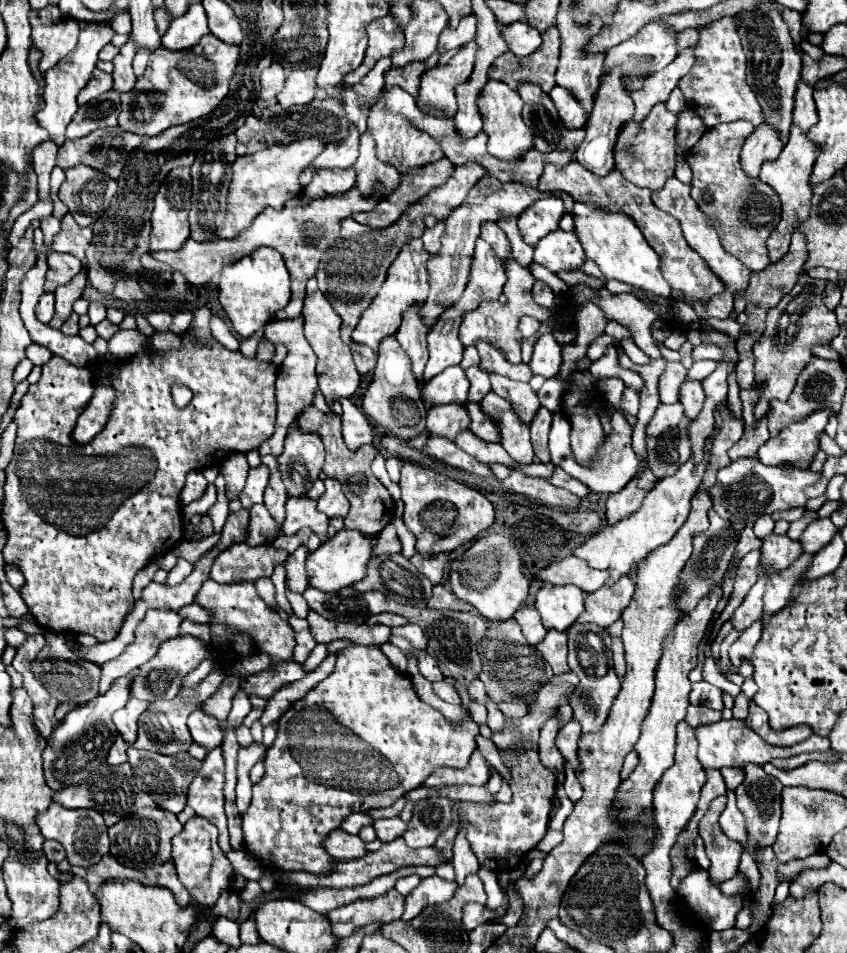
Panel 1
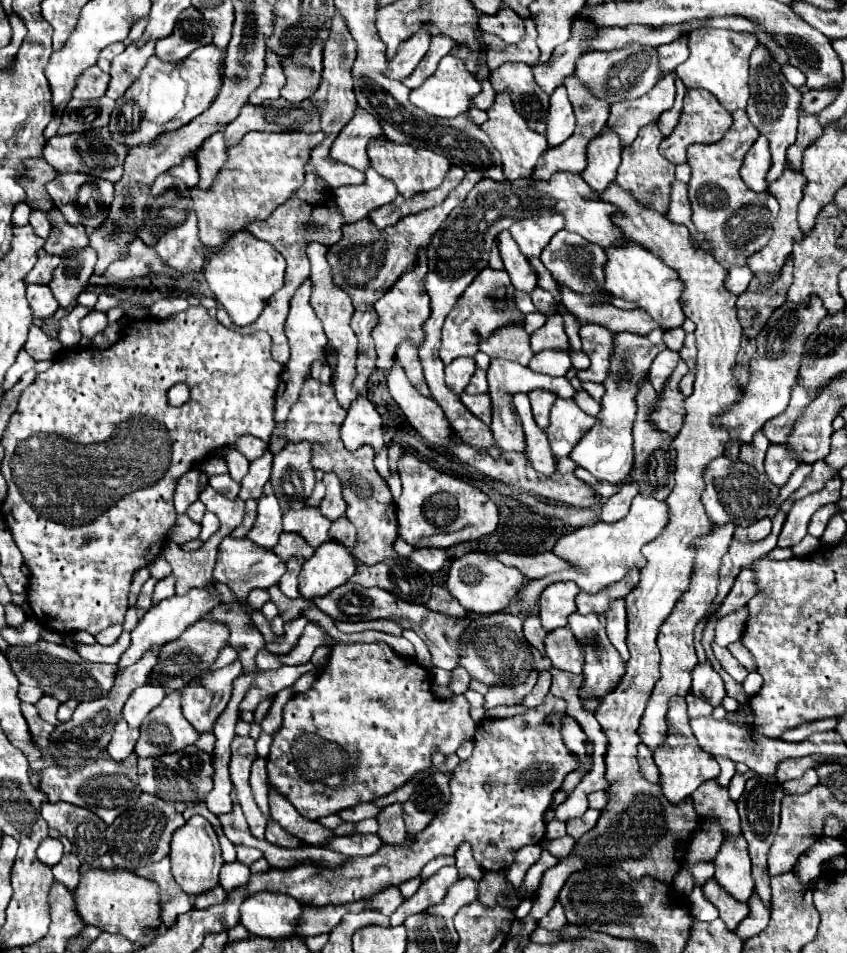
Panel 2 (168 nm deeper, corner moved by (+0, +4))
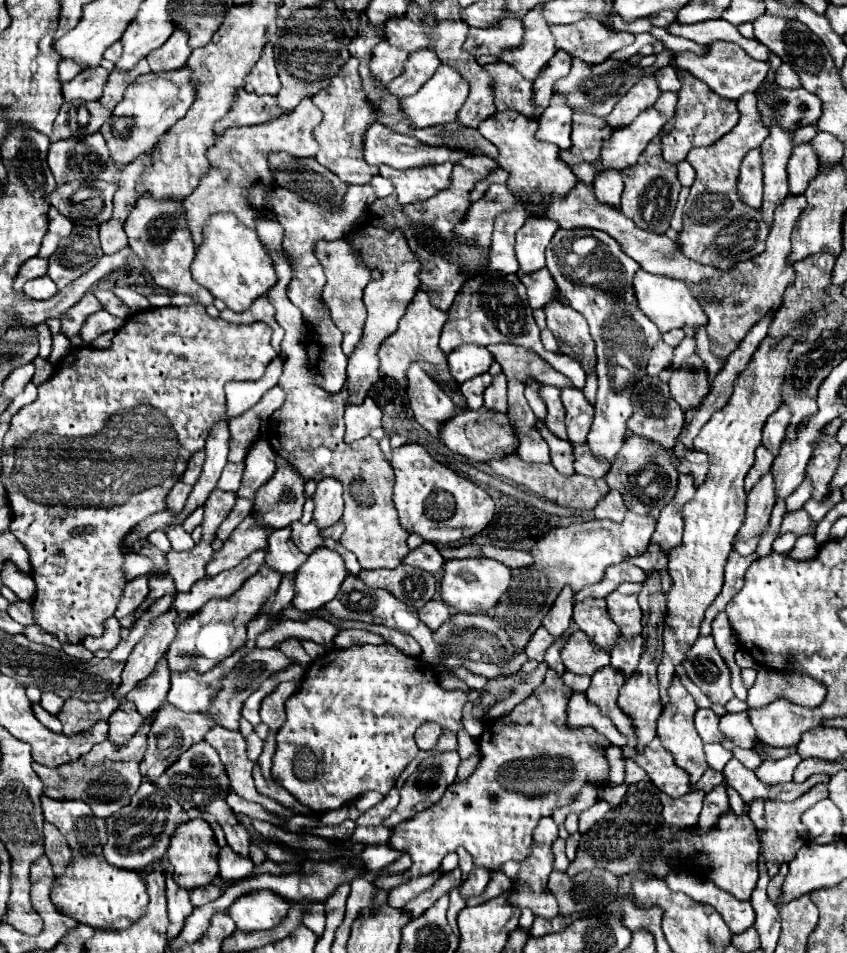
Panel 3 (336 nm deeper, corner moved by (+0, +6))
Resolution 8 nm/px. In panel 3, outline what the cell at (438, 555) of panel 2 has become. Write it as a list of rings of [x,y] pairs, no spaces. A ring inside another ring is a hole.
[[[426,542],[426,544],[422,544],[420,548],[410,550],[408,556],[406,556],[402,562],[408,564],[408,566],[414,566],[414,568],[426,570],[426,572],[430,572],[430,574],[436,574],[436,572],[442,568],[444,558],[440,556],[440,552],[436,550],[434,544]]]

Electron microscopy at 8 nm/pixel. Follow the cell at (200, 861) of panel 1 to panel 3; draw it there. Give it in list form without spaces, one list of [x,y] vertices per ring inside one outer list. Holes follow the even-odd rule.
[[[196,818],[186,824],[180,824],[180,828],[176,828],[176,832],[172,834],[170,848],[166,852],[170,864],[174,866],[176,884],[186,890],[194,890],[214,882],[218,876],[218,850],[220,846],[216,844],[214,832],[208,822],[204,822],[202,818]]]

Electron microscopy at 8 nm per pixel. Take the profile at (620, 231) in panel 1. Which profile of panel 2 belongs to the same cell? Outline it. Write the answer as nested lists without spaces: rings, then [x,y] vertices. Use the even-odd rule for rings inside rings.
[[[622,236],[622,246],[604,248],[608,262],[604,266],[606,272],[606,290],[614,296],[620,296],[630,302],[638,302],[638,308],[646,310],[654,320],[658,320],[664,328],[678,328],[684,322],[684,312],[680,306],[680,290],[682,284],[678,280],[676,270],[666,266],[656,254],[644,250],[638,242],[632,242],[628,236]]]

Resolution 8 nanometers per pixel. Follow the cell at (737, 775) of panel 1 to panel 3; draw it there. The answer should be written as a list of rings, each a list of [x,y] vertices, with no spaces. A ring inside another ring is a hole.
[[[734,748],[732,750],[732,754],[734,754],[734,758],[738,758],[746,768],[750,768],[750,770],[756,770],[760,764],[762,764],[762,760],[760,760],[760,756],[754,752],[754,750],[742,750],[742,748]]]

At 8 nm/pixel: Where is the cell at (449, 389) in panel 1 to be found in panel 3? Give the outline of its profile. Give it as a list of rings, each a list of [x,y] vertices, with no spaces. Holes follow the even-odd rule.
[[[464,344],[464,348],[456,348],[456,352],[448,354],[450,372],[458,384],[470,380],[472,376],[488,372],[492,362],[494,356],[486,348],[480,348],[478,344]]]

